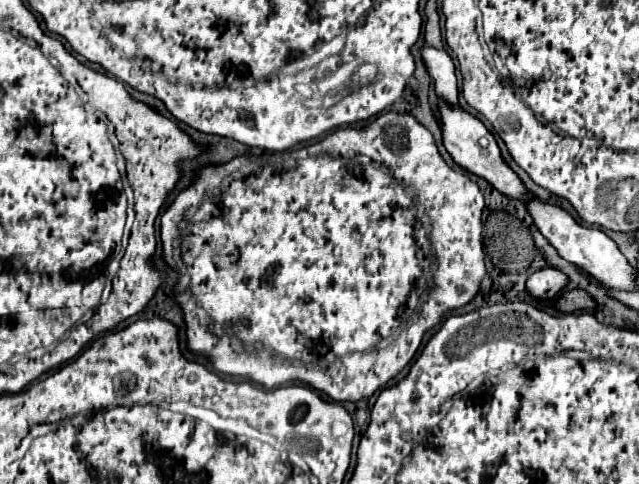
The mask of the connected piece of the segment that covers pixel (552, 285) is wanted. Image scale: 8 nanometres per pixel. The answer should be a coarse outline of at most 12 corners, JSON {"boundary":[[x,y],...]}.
{"boundary":[[555,268],[527,278],[527,292],[539,300],[555,298],[567,276]]}

